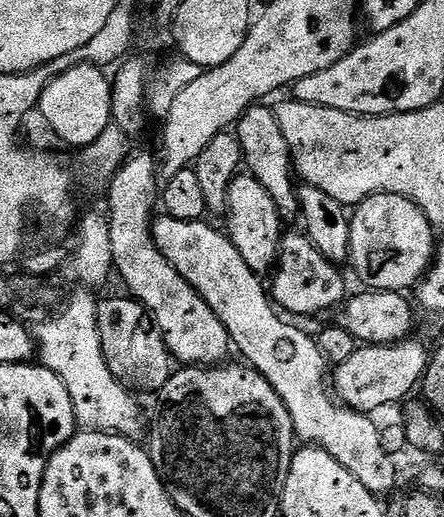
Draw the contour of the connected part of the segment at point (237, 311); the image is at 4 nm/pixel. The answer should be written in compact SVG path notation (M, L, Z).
M161 213L152 220L152 243L158 248L158 252L162 252L162 256L166 256L166 260L170 260L170 264L178 272L178 276L182 276L182 280L190 283L202 296L202 300L206 300L206 304L214 312L214 316L218 316L218 320L222 320L228 333L229 343L235 349L236 346L240 349L240 354L244 357L241 359L253 370L257 370L272 385L274 392L278 392L278 396L282 396L282 400L290 412L293 435L301 443L320 446L326 452L330 452L330 456L334 456L334 460L338 460L338 464L342 464L342 468L346 468L346 472L350 472L350 476L357 478L372 494L377 496L392 494L396 489L397 470L391 463L391 454L386 452L386 448L382 448L381 427L375 426L369 415L350 409L334 397L333 391L326 385L324 354L315 337L279 318L281 315L278 313L265 283L264 286L260 283L263 282L261 275L256 274L250 268L250 264L246 264L246 260L242 260L242 252L238 252L238 248L234 248L227 233L223 229L215 230L208 220L198 222L174 220L174 216Z

